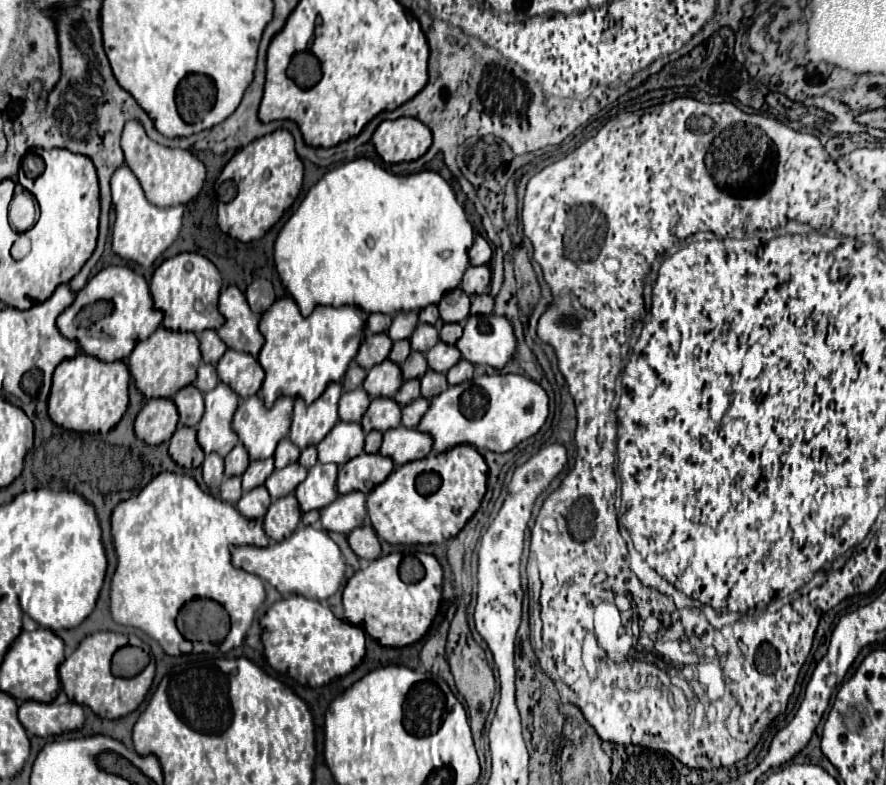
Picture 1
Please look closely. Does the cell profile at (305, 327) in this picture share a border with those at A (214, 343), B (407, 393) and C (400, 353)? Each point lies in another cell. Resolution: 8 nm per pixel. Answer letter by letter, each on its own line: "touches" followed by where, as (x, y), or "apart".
A: apart
B: apart
C: apart

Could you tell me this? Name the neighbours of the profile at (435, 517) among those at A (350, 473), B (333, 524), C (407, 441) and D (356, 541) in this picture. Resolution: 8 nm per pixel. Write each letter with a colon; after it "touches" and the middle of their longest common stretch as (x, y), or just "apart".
A: touches (381, 481)
B: touches (366, 508)
C: touches (413, 461)
D: touches (374, 530)

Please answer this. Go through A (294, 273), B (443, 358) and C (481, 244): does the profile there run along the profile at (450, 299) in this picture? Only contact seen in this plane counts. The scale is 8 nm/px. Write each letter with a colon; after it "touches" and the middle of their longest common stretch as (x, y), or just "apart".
A: touches (446, 292)
B: apart
C: apart

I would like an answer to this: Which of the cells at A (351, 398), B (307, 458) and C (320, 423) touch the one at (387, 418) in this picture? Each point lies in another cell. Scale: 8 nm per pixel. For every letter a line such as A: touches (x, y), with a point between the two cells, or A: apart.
A: touches (364, 412)
B: apart
C: apart

